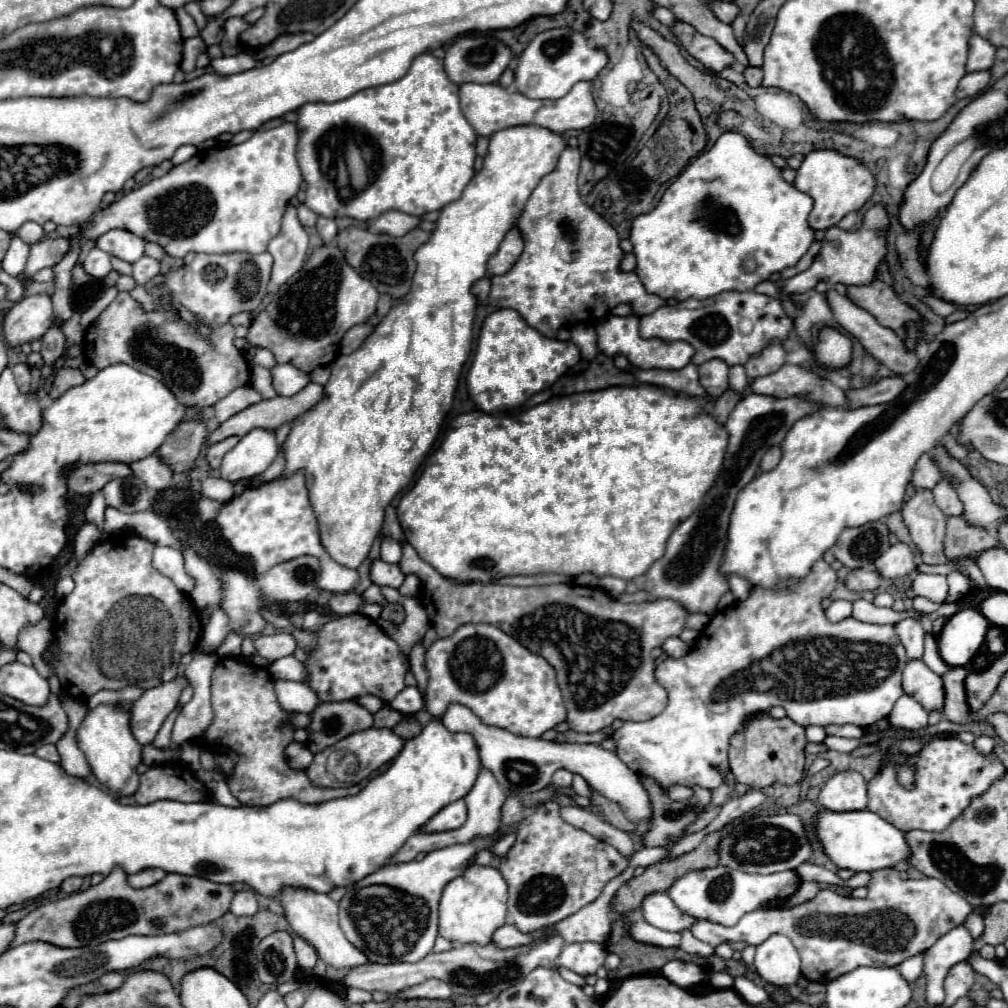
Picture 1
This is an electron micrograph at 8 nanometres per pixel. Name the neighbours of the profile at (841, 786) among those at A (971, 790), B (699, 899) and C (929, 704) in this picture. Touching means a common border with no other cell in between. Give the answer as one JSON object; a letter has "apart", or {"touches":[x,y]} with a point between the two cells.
{"A":{"touches":[867,795]},"B":"apart","C":"apart"}

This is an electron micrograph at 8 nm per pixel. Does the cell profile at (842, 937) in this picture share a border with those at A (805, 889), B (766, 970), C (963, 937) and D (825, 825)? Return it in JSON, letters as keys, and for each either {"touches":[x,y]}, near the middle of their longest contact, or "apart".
{"A":{"touches":[801,903]},"B":{"touches":[793,945]},"C":{"touches":[943,935]},"D":{"touches":[881,868]}}

